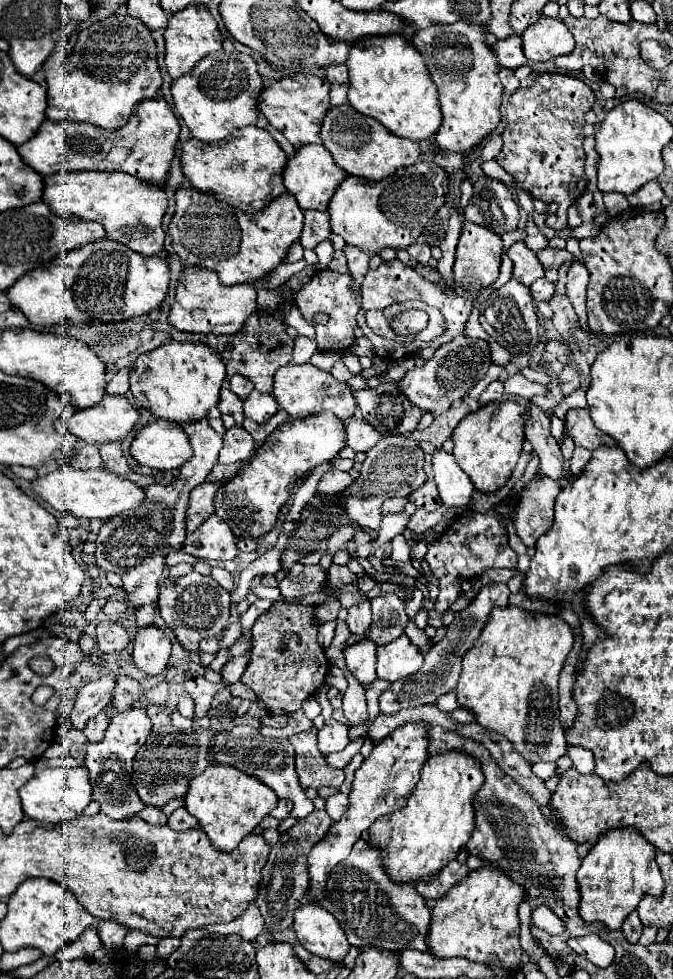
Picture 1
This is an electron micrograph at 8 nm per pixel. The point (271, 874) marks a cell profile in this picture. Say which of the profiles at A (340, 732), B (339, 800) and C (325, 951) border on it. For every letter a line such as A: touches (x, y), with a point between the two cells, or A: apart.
A: apart
B: touches (329, 815)
C: touches (293, 913)

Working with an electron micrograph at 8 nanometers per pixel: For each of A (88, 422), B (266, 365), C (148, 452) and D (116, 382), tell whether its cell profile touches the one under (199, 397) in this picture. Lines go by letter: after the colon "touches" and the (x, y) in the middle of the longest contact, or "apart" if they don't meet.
A: touches (134, 401)
B: touches (223, 360)
C: touches (170, 420)
D: touches (129, 381)

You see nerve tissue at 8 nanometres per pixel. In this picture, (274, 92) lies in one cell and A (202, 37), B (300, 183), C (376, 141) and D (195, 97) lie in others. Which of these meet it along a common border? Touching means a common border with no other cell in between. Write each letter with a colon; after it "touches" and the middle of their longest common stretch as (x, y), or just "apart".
A: apart
B: touches (308, 144)
C: touches (321, 125)
D: touches (259, 100)

